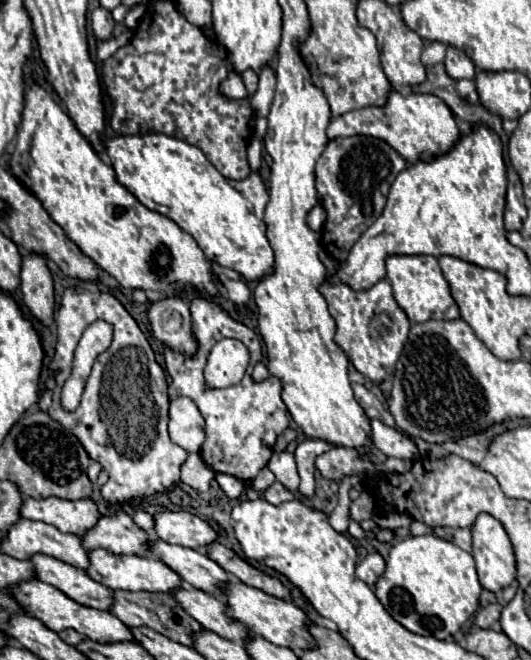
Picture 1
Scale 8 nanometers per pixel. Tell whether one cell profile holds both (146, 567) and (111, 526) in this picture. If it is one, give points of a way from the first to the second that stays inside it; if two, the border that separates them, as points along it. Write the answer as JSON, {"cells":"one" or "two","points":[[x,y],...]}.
{"cells":"two","points":[[89,551],[97,550],[98,548],[102,547],[104,550],[112,552],[112,554],[134,555],[141,557],[149,557],[150,554]]}

